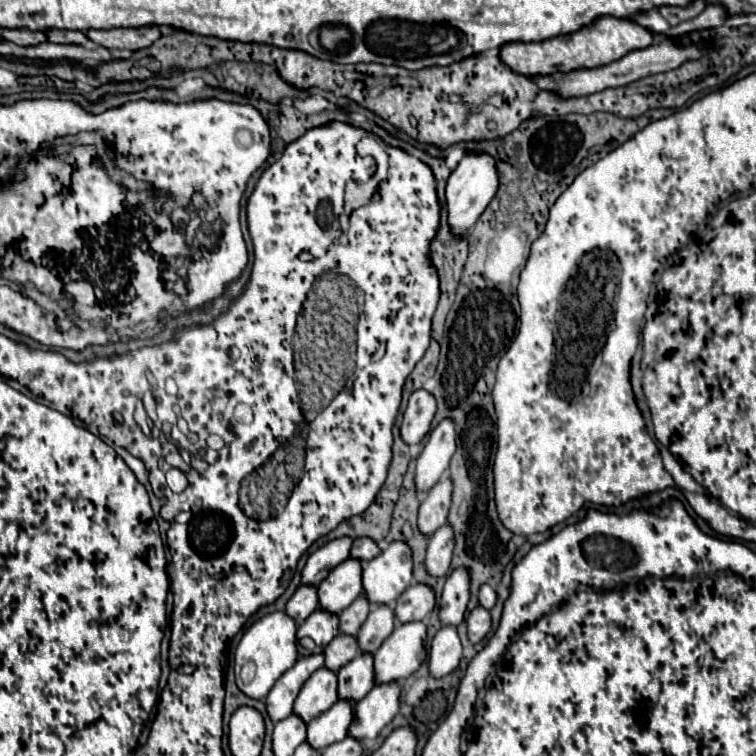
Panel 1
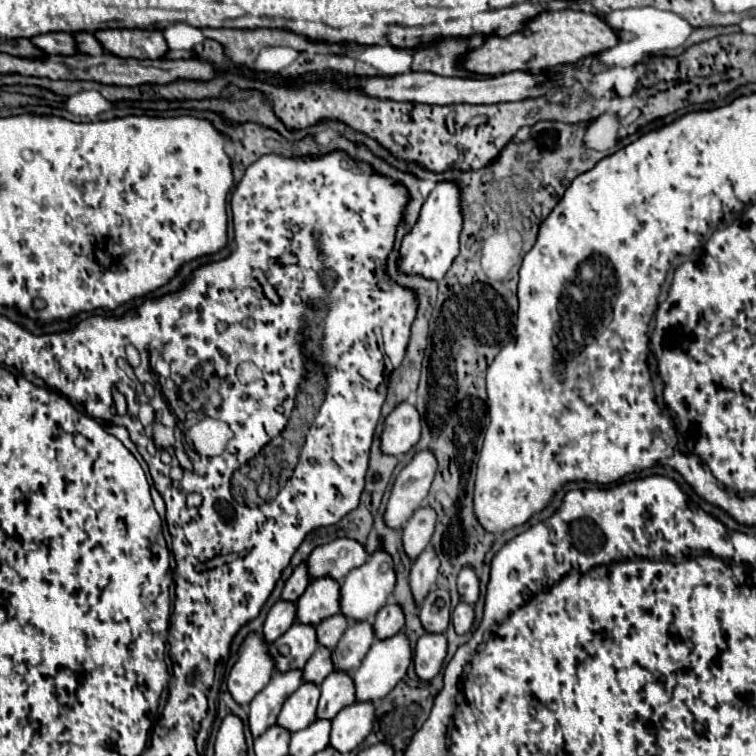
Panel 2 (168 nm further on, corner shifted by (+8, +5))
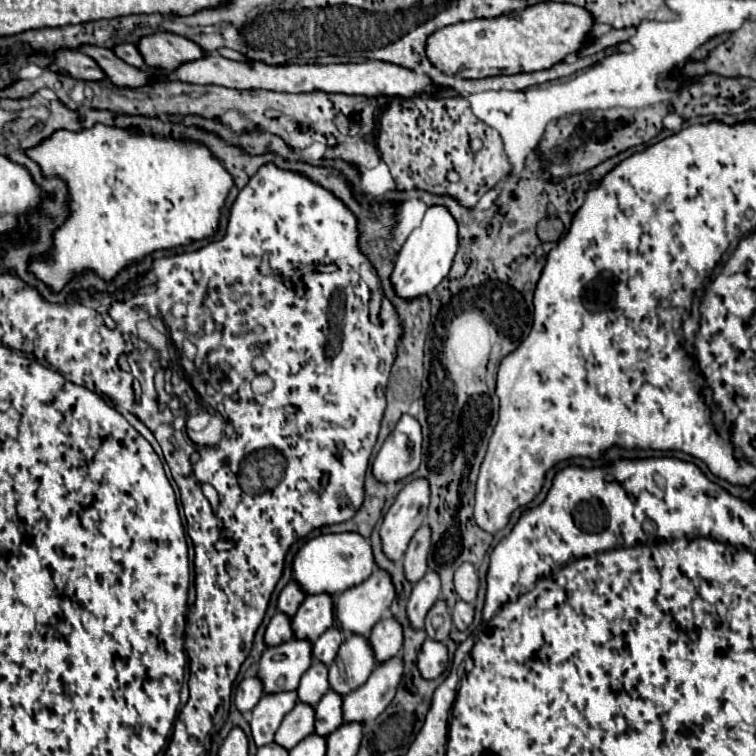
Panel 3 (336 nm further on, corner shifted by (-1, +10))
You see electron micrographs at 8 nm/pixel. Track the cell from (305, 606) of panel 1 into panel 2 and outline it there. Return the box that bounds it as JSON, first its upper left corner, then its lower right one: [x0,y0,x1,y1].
[264,599,296,643]

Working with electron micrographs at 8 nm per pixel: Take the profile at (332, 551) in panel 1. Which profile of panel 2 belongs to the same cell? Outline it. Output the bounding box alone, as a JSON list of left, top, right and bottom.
[282,563,310,601]

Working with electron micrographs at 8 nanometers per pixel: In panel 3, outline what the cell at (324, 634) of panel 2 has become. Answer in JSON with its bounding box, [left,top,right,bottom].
[311,628,343,666]

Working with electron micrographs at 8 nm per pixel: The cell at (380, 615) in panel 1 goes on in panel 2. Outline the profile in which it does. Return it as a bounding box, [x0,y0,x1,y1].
[332,623,376,673]

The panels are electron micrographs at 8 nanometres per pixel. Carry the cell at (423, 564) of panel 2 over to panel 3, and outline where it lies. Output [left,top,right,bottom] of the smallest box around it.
[407,572,441,630]

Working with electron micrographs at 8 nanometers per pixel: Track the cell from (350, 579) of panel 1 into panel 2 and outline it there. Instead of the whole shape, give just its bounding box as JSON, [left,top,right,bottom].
[296,579,340,625]

